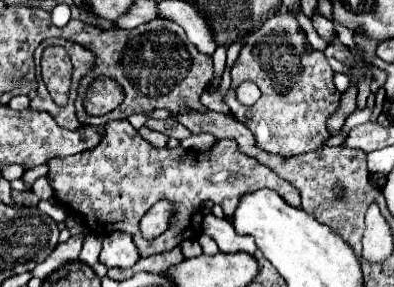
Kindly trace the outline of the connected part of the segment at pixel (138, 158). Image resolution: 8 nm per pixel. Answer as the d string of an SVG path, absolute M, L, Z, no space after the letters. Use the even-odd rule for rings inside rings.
M108 121L102 131L102 141L96 145L96 149L88 149L86 153L76 153L72 157L62 157L48 161L48 173L46 179L56 191L56 197L70 209L76 209L78 213L84 215L84 223L94 235L110 235L114 231L128 231L140 251L142 257L156 255L162 251L174 249L182 239L198 239L200 237L200 225L202 225L202 203L212 201L222 205L224 215L230 215L236 209L238 197L244 191L268 187L278 191L290 205L300 207L300 193L294 189L286 179L278 177L274 171L270 171L266 165L258 163L256 159L248 157L238 149L238 143L232 139L222 139L218 141L210 151L194 151L194 149L156 149L152 147L140 133L130 125L130 121ZM160 199L168 199L174 205L174 213L170 219L170 227L158 235L156 239L144 239L140 233L140 219L146 215L146 211L156 205Z

